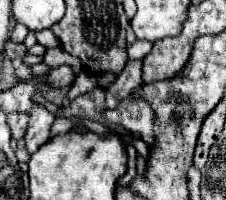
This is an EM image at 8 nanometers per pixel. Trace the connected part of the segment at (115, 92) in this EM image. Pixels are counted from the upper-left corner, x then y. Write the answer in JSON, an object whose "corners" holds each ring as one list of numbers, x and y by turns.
{"corners":[[129,61,125,65,125,69,119,73,117,81,107,89,107,101,105,107,107,109,115,109,119,107,119,103,133,93,133,89,137,89,137,85,141,83,141,61]]}

